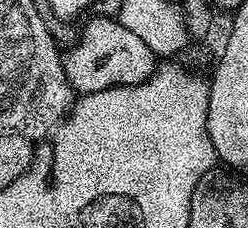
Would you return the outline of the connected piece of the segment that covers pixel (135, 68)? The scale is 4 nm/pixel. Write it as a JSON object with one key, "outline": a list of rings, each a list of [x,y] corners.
{"outline":[[[113,17],[91,20],[82,29],[77,44],[70,51],[66,50],[63,58],[69,84],[78,96],[142,83],[144,79],[150,79],[159,67],[158,56],[143,43],[142,38],[135,36]]]}

